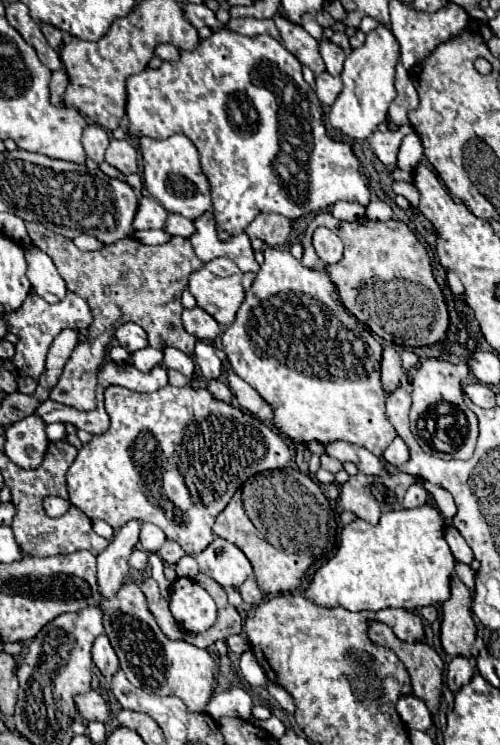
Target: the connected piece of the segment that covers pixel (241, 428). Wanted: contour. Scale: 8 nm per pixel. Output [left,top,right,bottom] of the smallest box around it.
[68,385,290,555]

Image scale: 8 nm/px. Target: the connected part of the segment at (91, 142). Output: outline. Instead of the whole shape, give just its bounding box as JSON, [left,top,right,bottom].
[82,125,110,163]

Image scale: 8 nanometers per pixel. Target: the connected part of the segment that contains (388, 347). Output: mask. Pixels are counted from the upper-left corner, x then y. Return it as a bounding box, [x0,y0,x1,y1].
[382,341,404,393]

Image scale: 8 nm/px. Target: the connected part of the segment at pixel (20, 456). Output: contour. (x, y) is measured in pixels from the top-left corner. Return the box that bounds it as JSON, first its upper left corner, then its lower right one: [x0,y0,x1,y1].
[6,413,48,469]

